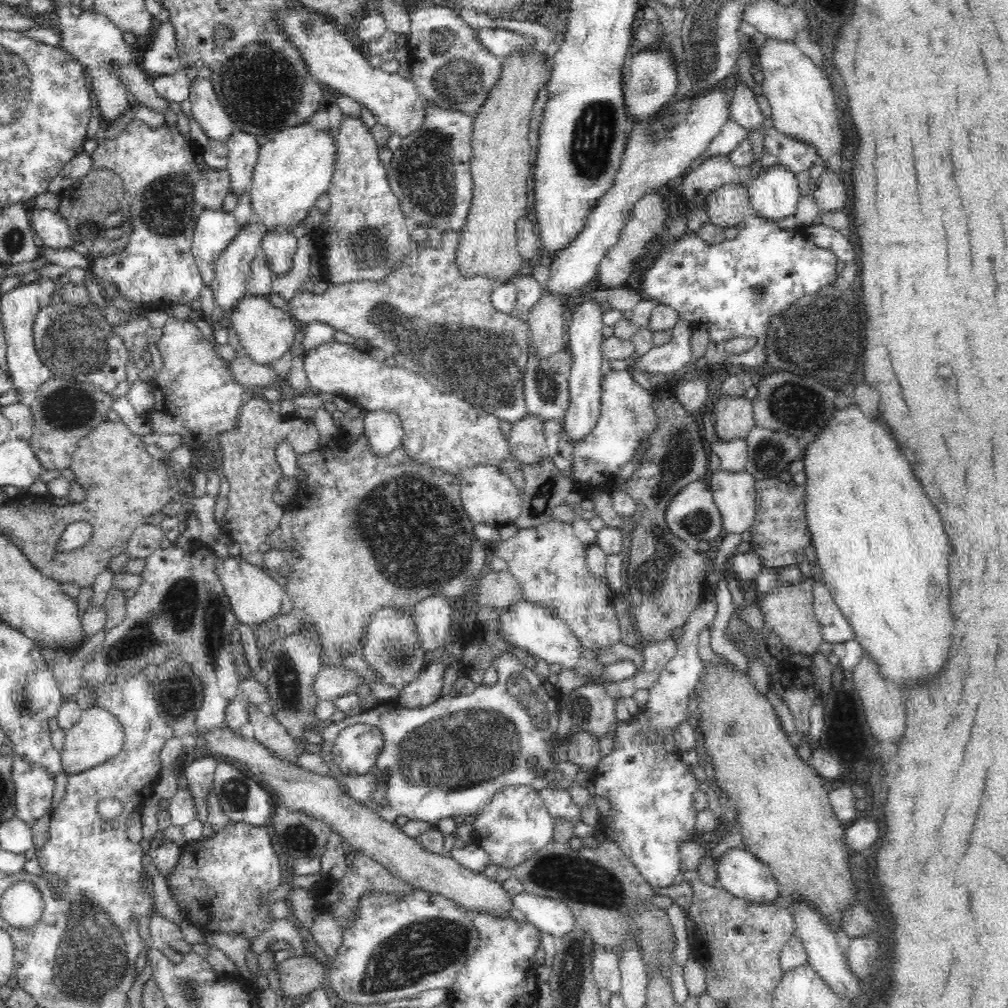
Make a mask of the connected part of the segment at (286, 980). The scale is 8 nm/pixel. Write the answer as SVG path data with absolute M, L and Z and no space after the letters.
M312 956L288 958L277 964L276 971L280 976L282 993L291 1001L295 997L308 995L310 992L322 988L326 978L324 964L318 962Z

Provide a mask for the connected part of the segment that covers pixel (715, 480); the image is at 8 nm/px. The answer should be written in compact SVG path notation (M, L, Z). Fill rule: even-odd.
M721 467L710 476L712 495L723 516L723 528L728 534L750 530L756 517L756 490L753 474L748 471L730 471Z

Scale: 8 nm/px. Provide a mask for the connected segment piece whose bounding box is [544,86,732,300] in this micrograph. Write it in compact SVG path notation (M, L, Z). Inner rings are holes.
M718 86L706 94L698 94L693 98L676 99L672 106L663 114L660 121L654 124L634 124L632 126L631 144L625 146L623 160L619 172L615 176L615 184L603 197L599 198L583 232L562 249L550 264L549 281L544 290L549 294L566 298L577 294L582 288L595 282L595 274L605 251L612 246L620 236L620 232L632 212L636 201L648 191L655 190L666 182L684 173L696 158L700 157L712 140L720 132L729 113L730 94L732 88Z

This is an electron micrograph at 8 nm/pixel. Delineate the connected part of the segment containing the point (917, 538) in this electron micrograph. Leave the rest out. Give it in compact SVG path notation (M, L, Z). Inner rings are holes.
M856 404L846 406L846 408L832 414L832 420L828 420L828 426L822 428L822 432L806 448L806 454L803 454L801 458L806 464L807 524L811 533L811 543L816 551L817 563L821 568L822 580L826 582L831 597L835 599L835 603L844 614L844 618L851 624L855 639L860 643L865 654L877 664L881 676L894 682L894 684L898 684L898 686L900 686L900 678L920 678L920 674L932 674L932 668L936 670L936 666L940 666L940 662L944 662L944 650L948 650L948 634L952 634L952 630L948 630L949 541L936 508L932 506L932 502L924 494L920 482L914 478L910 464L902 456L888 426L882 420L876 420L876 422L868 420Z

